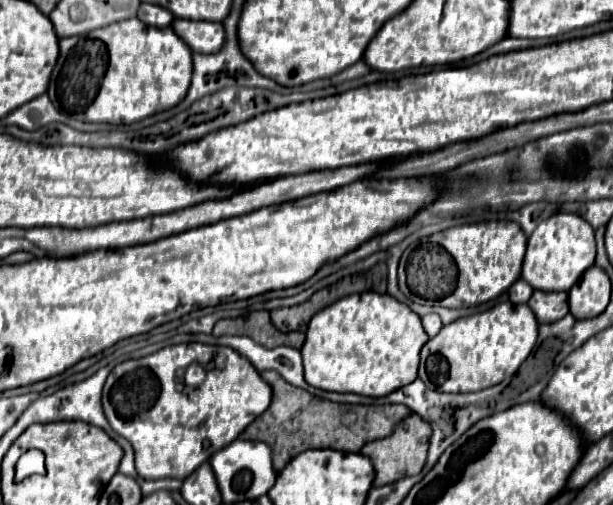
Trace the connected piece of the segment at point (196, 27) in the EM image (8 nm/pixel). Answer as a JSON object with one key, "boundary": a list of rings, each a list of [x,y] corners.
{"boundary":[[[173,21],[173,31],[191,47],[195,53],[213,55],[225,45],[225,27],[217,21]]]}

